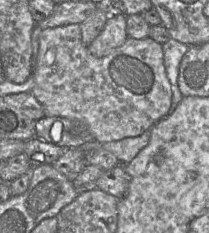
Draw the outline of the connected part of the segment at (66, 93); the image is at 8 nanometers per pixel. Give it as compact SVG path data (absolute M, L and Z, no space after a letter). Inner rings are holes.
M80 24L46 28L39 36L39 52L31 91L42 104L45 116L77 119L89 127L95 140L106 143L143 134L166 117L172 101L171 83L168 79L162 44L150 37L128 37L123 45L105 57L95 57L81 39Z

